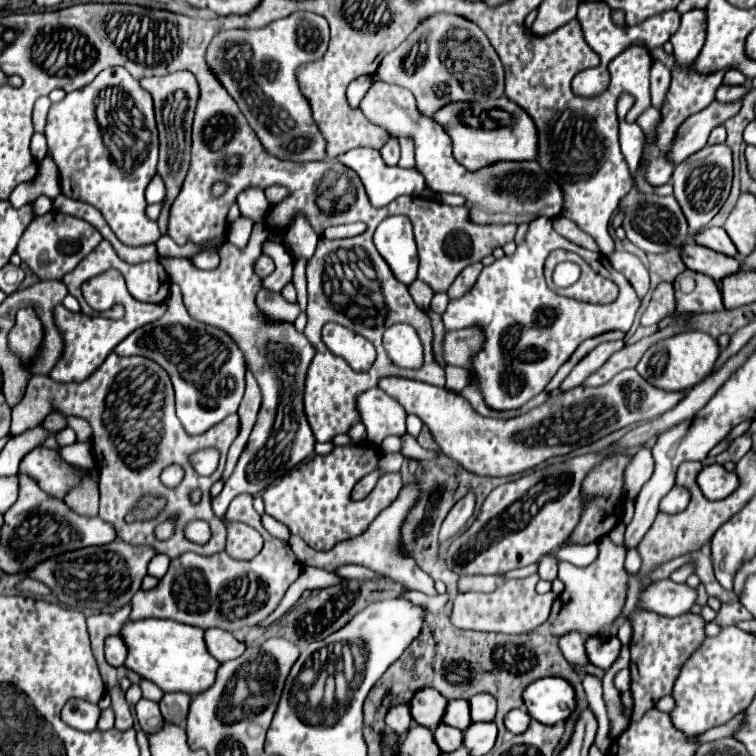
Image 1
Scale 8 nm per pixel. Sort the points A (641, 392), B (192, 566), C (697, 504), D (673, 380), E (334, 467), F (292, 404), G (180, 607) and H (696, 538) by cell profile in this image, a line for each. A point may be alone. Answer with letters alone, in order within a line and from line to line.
A
B G
C H
D
E
F

